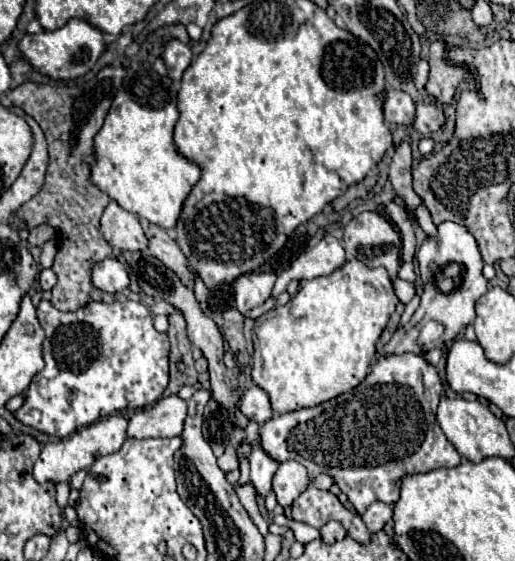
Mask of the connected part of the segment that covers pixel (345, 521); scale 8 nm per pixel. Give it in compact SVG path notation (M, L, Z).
M308 486L292 504L292 518L314 528L322 528L328 520L336 520L354 540L362 544L370 540L370 534L358 512L354 514L352 510L342 506L334 494L330 494L328 490L318 490L314 486Z

